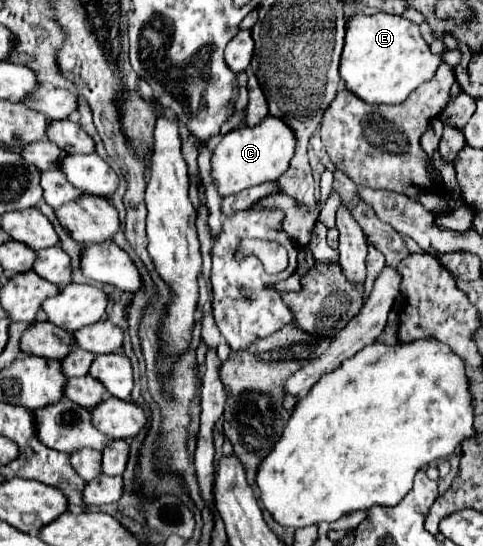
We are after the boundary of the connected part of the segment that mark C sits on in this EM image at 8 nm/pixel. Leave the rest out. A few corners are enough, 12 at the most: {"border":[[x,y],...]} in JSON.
{"border":[[274,115],[222,135],[212,177],[222,197],[276,181],[296,149]]}

